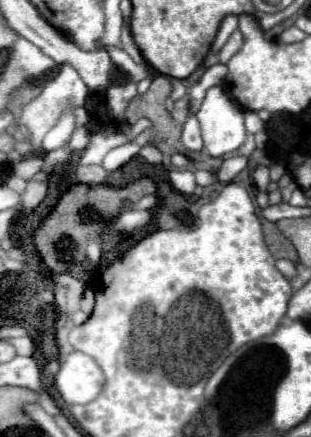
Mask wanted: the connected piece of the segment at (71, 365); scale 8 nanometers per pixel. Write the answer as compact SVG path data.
M72 352L54 378L56 390L70 406L92 402L100 394L102 384L102 370L90 356L82 352Z

